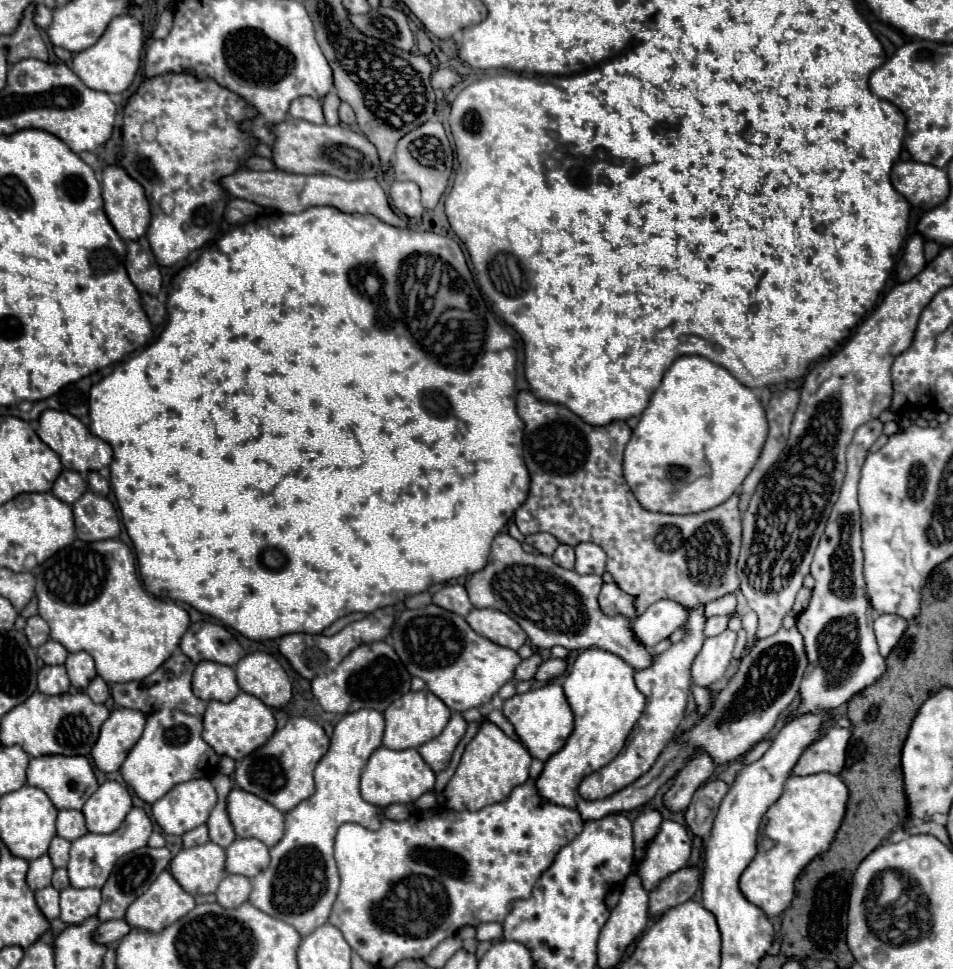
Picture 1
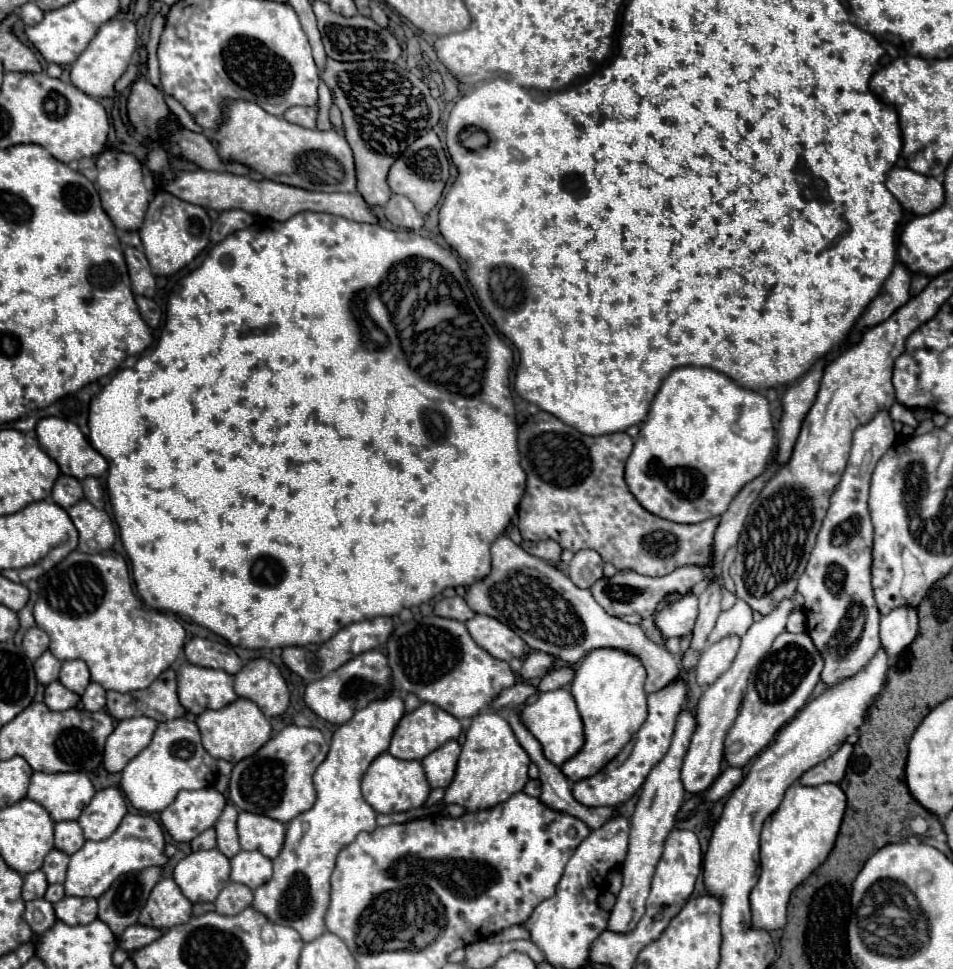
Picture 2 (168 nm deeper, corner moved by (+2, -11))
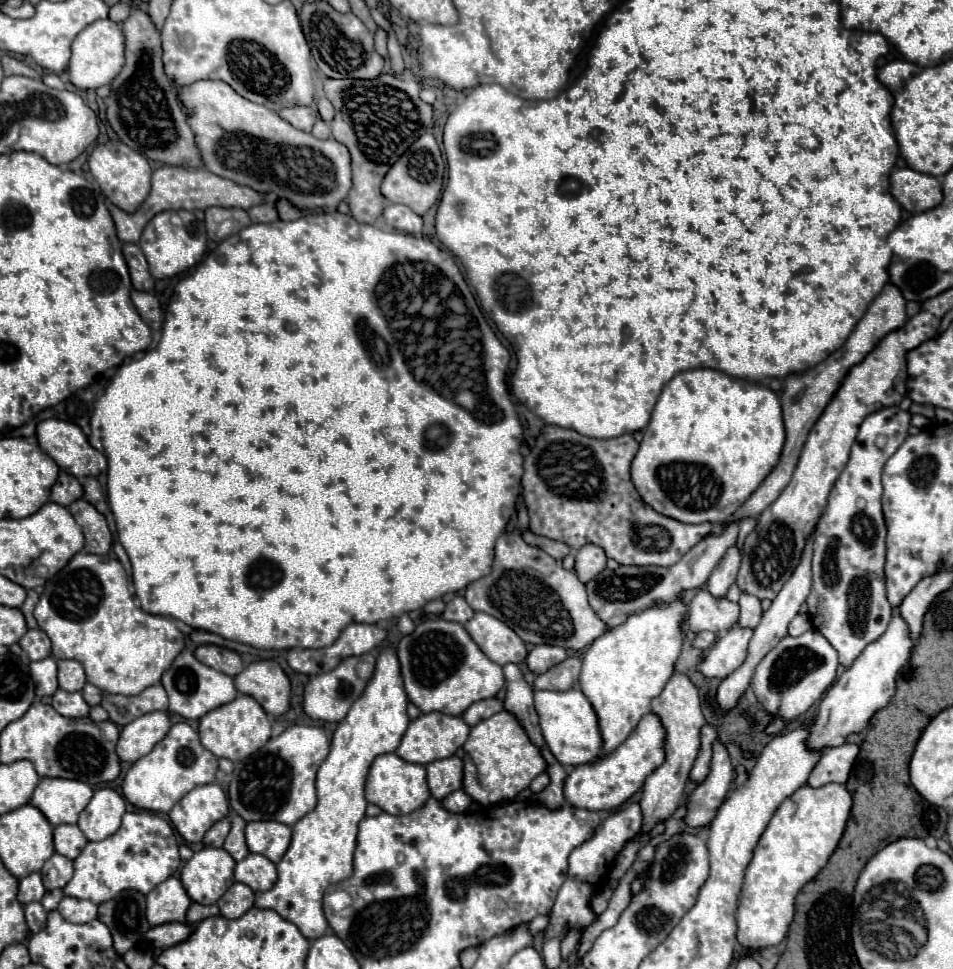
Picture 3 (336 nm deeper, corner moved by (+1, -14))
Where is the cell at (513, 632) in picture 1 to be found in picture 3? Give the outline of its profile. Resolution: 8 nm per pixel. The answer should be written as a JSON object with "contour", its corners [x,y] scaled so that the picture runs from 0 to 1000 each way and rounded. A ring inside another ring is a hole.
{"contour":[[[498,632],[498,636],[486,648],[507,671],[507,675],[524,687],[534,683],[545,685],[553,679],[551,663],[530,642],[524,642],[515,634]]]}

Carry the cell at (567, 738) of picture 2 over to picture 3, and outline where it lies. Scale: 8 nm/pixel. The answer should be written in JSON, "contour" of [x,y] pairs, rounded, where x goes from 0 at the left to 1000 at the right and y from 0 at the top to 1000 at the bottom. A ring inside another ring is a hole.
{"contour":[[[561,712],[561,733],[566,737],[566,747],[570,753],[570,762],[578,778],[591,791],[608,791],[624,784],[633,774],[633,762],[629,755],[626,737],[610,712]]]}

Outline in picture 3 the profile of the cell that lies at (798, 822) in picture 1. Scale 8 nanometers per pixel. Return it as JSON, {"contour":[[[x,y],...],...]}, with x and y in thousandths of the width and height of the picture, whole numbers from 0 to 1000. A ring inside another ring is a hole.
{"contour":[[[866,809],[861,813],[843,811],[815,834],[782,898],[773,937],[773,970],[778,978],[801,980],[815,976],[824,968],[832,949],[836,921],[866,896],[882,867],[891,838],[893,819],[885,809]]]}

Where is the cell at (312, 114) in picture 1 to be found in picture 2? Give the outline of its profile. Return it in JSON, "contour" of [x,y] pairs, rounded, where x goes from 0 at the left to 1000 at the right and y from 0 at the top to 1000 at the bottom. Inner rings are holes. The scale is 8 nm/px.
{"contour":[[[304,110],[298,117],[298,123],[321,133],[332,133],[332,112],[327,110]]]}

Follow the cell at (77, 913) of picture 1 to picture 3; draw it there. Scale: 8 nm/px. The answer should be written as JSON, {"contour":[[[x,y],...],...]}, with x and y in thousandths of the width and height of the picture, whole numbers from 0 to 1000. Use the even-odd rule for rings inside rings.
{"contour":[[[68,925],[62,931],[60,939],[70,951],[77,951],[77,954],[89,954],[102,947],[102,933],[98,933],[95,929],[83,929],[83,927]]]}

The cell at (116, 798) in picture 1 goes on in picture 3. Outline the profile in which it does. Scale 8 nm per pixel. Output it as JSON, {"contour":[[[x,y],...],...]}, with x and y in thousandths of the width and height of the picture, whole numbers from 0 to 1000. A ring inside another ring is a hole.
{"contour":[[[119,813],[100,815],[95,828],[85,838],[81,852],[91,867],[108,867],[127,852],[127,842],[131,840],[131,824]]]}

